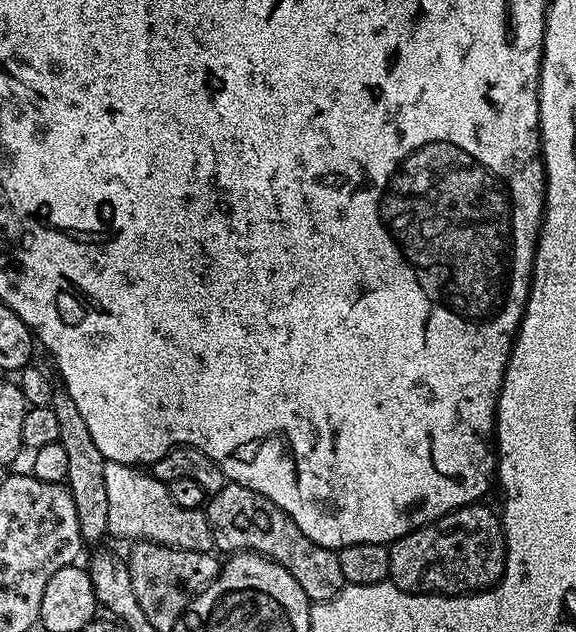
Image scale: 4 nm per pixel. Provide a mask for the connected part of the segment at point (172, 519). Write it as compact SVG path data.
M107 460L104 481L108 496L107 533L112 537L126 538L139 532L151 543L168 545L170 548L208 552L214 548L211 527L203 509L182 507L173 502L169 485L160 482L150 473L131 465Z

